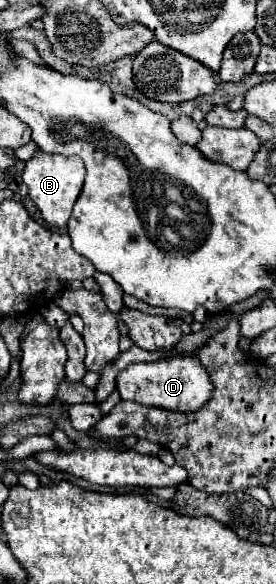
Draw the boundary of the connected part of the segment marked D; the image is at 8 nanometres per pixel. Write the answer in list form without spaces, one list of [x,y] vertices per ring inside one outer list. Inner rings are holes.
[[[167,358],[159,362],[137,362],[127,366],[117,376],[117,390],[123,400],[133,400],[143,406],[155,406],[175,412],[197,412],[213,396],[213,384],[205,366],[197,358]]]

